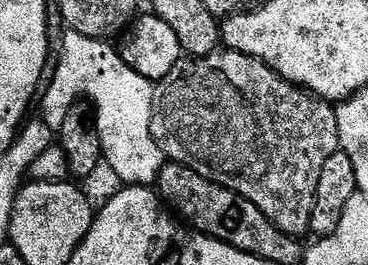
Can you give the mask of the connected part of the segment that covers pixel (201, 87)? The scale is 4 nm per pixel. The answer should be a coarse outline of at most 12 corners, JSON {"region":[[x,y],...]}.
{"region":[[216,51],[155,85],[164,158],[311,227],[336,106]]}

